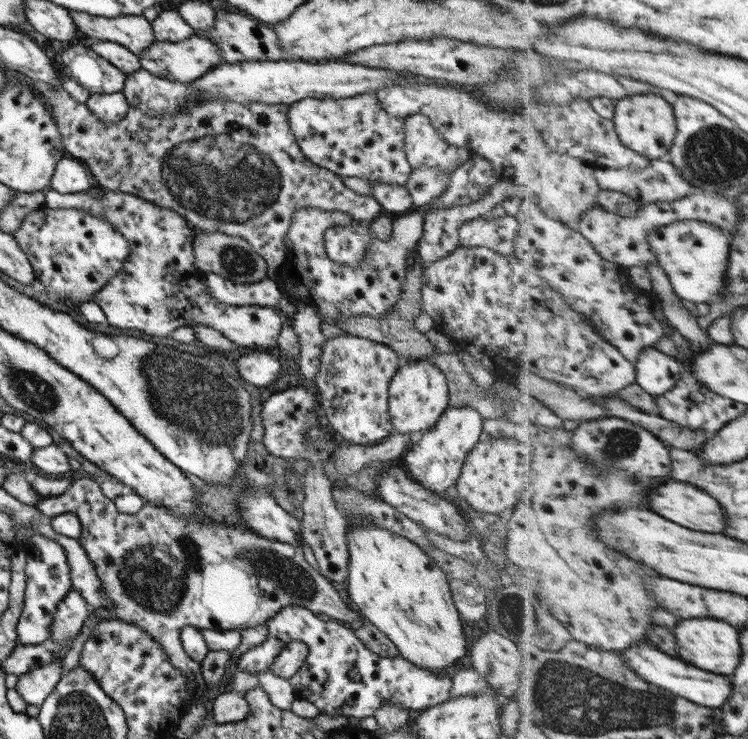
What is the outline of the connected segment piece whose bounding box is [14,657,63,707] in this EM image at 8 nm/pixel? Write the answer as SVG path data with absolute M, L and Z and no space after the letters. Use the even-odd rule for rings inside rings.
M57 657L50 663L42 664L41 667L36 666L33 670L18 675L19 680L17 680L14 690L27 704L39 707L53 691L63 674L61 662L63 662L62 658Z

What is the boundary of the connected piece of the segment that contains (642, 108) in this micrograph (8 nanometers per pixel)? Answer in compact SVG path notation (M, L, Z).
M649 92L626 96L616 102L616 113L613 119L619 138L627 148L651 160L668 158L670 148L678 136L678 123L674 105L663 95Z

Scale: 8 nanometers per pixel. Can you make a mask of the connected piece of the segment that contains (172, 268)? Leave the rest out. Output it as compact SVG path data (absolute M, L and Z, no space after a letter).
M45 190L43 206L51 209L77 209L85 211L91 217L97 217L111 225L129 242L129 258L123 261L120 271L117 271L97 292L94 301L100 306L106 318L106 323L115 328L133 328L151 336L168 336L176 328L192 324L202 324L217 330L236 346L257 346L268 349L276 346L278 332L282 327L283 315L279 308L262 306L231 306L215 300L203 284L203 276L194 263L190 237L194 229L188 226L183 217L168 209L163 209L136 197L135 195L106 191L102 199L96 199L81 191L71 194L59 194L54 190Z

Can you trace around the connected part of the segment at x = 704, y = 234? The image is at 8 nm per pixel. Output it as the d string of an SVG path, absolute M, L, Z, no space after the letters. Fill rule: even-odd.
M697 220L675 222L650 232L648 242L680 298L696 304L722 300L731 250L731 236L722 228Z

